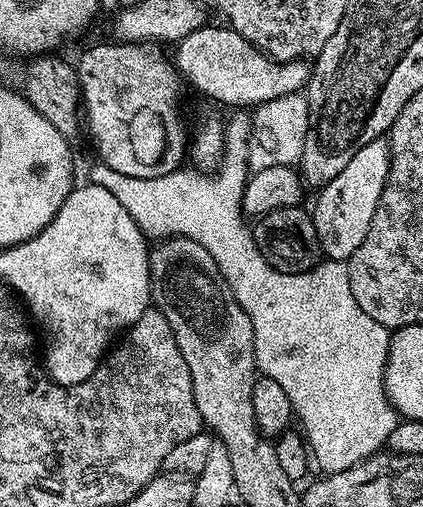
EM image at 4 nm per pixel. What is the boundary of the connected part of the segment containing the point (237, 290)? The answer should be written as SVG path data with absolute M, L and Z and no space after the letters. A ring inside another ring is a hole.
M244 111L233 113L236 114L230 119L227 118L224 126L224 154L220 160L220 165L211 175L205 175L192 167L181 167L172 173L158 175L154 179L134 179L134 175L118 175L118 171L110 171L110 167L96 163L93 164L90 181L91 184L98 187L106 187L106 191L110 191L110 195L114 195L114 199L118 199L118 203L122 203L122 207L126 207L126 211L130 211L130 219L134 219L134 223L138 223L138 227L143 231L145 238L185 237L186 239L194 239L194 243L200 243L210 253L210 259L214 259L214 263L218 263L218 271L226 279L230 291L234 291L234 299L238 299L242 311L246 311L246 315L250 315L250 327L254 327L254 355L256 356L257 370L263 376L274 379L274 383L279 383L282 386L282 391L286 391L295 416L298 418L298 425L300 421L301 427L299 426L299 428L306 438L306 444L310 450L310 457L315 468L317 465L321 469L319 472L324 475L346 471L357 465L359 461L367 461L369 457L381 452L387 446L390 431L394 431L398 420L396 408L392 406L384 390L384 368L388 362L388 348L392 342L390 331L382 323L374 323L374 319L370 319L370 315L366 315L366 311L362 311L362 307L358 307L358 302L354 299L354 291L350 291L350 275L345 262L324 259L321 260L320 264L313 267L309 273L283 273L270 263L266 263L266 259L262 259L262 251L258 251L258 247L254 243L252 230L246 224L244 210L242 209L242 191L250 176L247 161L247 141L251 135L252 118Z

